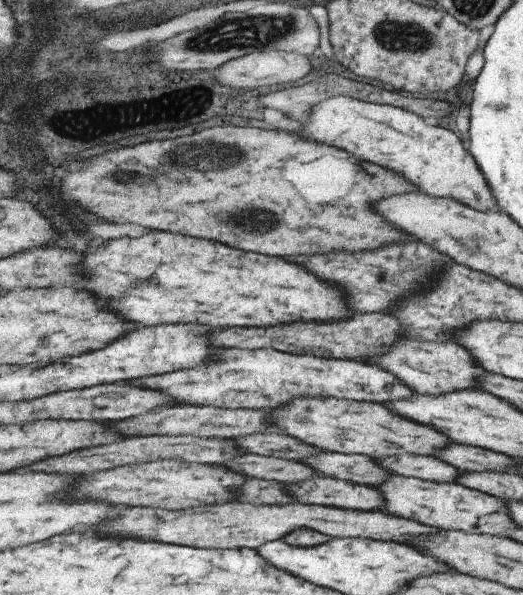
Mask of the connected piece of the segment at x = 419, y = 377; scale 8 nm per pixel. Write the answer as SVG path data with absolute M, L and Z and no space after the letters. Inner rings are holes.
M415 337L399 339L386 353L380 353L377 357L372 357L371 360L364 361L372 364L375 363L383 370L389 371L395 378L400 379L402 383L412 388L414 394L418 395L442 395L465 389L477 390L475 388L475 378L486 373L474 365L471 353L460 344L454 341L424 341Z

